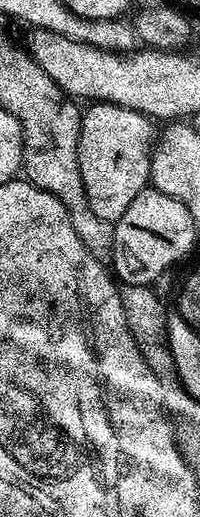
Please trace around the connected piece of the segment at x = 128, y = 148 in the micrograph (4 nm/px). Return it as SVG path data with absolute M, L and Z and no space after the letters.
M92 103L87 108L80 118L78 167L82 171L82 183L86 187L86 199L90 199L90 211L94 211L98 219L115 223L122 215L126 215L126 207L130 207L130 203L138 199L140 192L149 188L152 169L150 142L154 137L154 129L152 133L151 122L143 113L121 105Z

